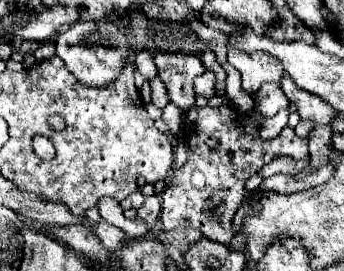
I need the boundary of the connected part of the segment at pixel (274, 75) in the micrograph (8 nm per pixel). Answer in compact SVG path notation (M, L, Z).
M228 50L228 62L242 74L242 90L256 94L266 82L280 82L286 70L272 54L246 54L240 50Z

